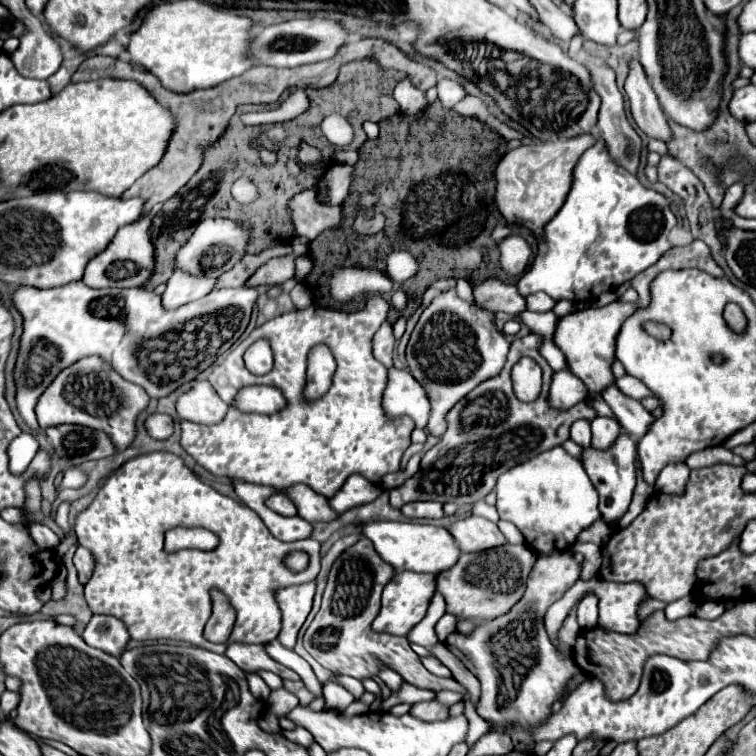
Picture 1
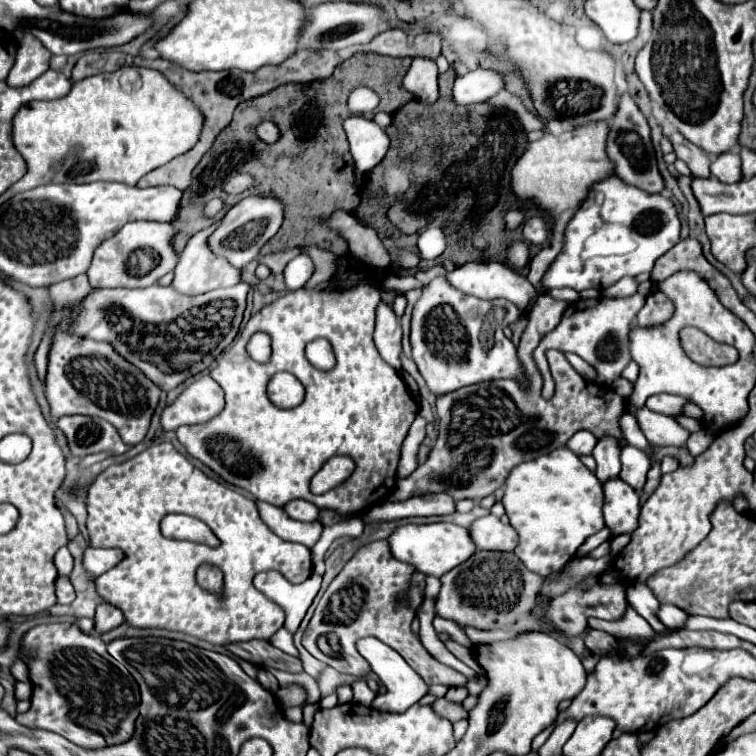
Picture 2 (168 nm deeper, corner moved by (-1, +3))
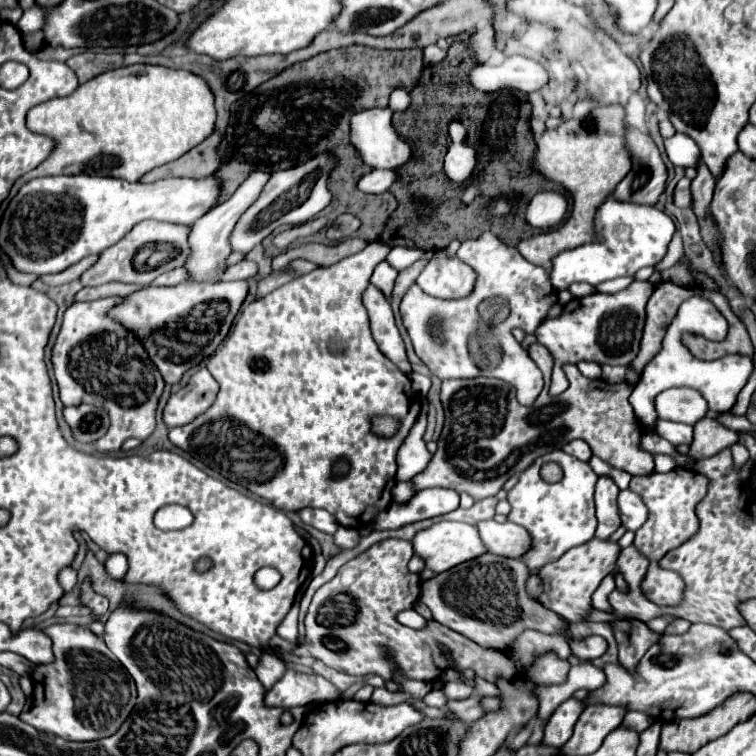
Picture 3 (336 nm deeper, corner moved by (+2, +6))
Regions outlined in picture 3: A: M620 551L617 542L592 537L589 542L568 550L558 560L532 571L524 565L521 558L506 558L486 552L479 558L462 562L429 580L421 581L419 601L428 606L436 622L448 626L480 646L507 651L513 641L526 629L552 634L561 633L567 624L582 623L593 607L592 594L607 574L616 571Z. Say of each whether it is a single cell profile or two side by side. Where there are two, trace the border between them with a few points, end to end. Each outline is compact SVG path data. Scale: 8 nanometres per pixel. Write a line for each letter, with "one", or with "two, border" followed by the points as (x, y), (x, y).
A: two, border (530, 570), (525, 582), (526, 591), (540, 604), (557, 613), (566, 624)

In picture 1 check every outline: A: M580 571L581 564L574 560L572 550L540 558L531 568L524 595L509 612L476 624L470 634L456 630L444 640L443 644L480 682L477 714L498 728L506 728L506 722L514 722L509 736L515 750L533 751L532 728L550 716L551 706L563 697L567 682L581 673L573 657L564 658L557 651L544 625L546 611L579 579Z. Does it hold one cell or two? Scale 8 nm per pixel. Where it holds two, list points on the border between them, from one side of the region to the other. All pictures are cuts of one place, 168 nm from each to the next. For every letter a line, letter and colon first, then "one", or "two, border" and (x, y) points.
A: one

